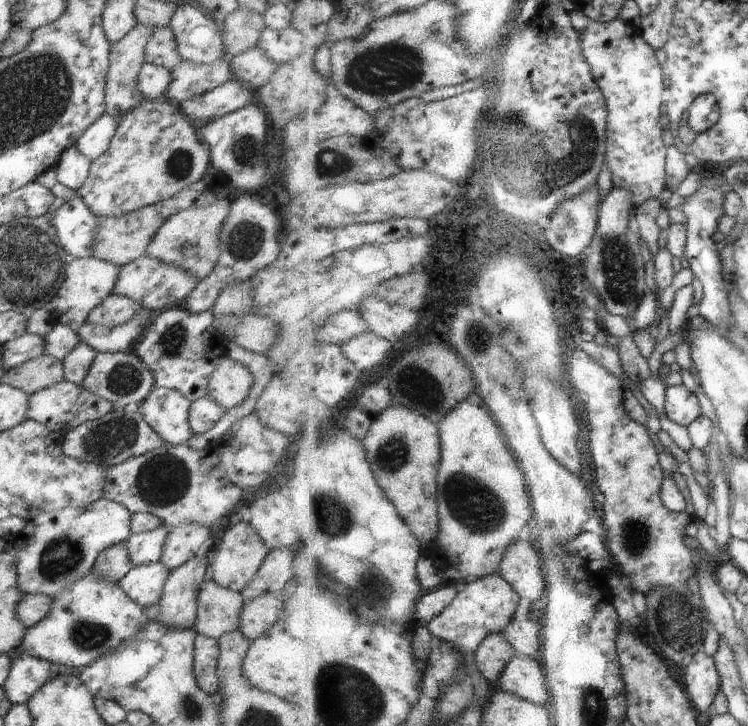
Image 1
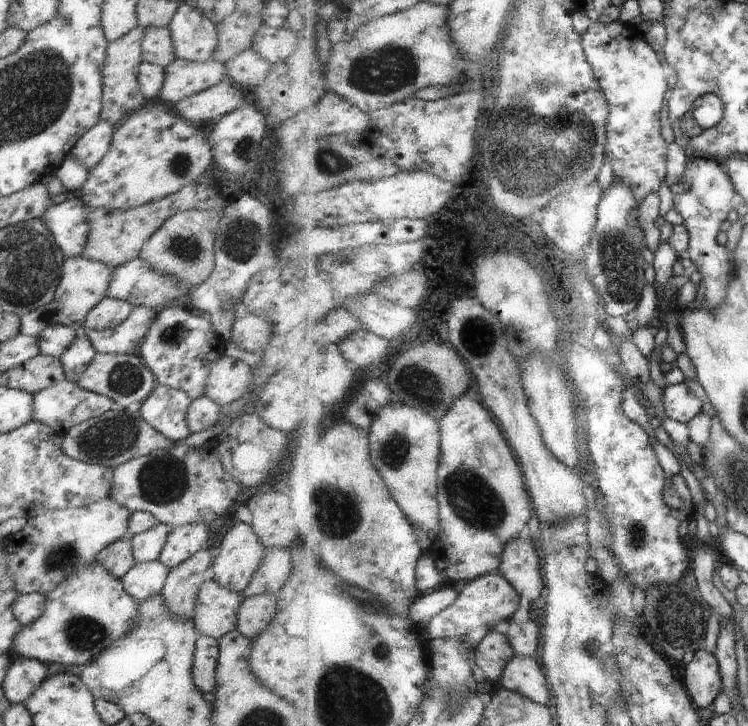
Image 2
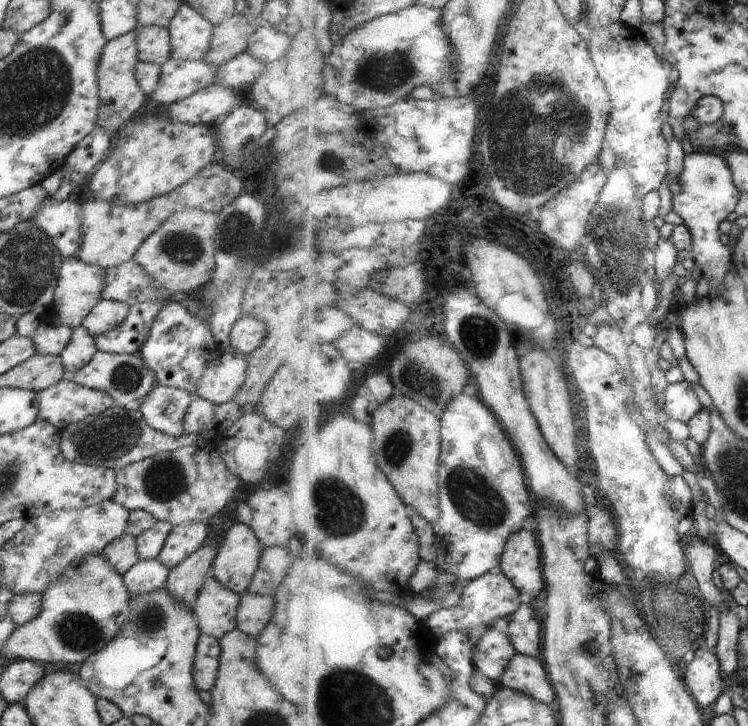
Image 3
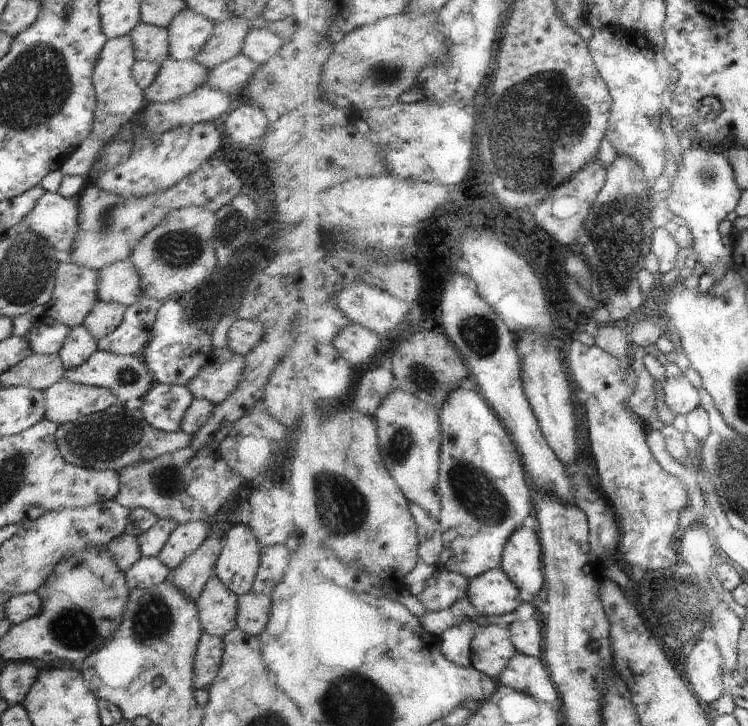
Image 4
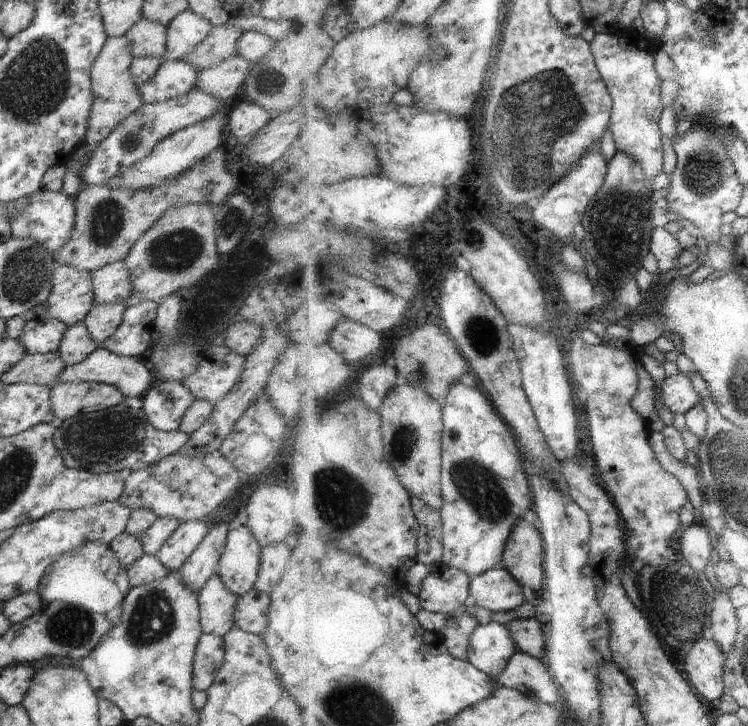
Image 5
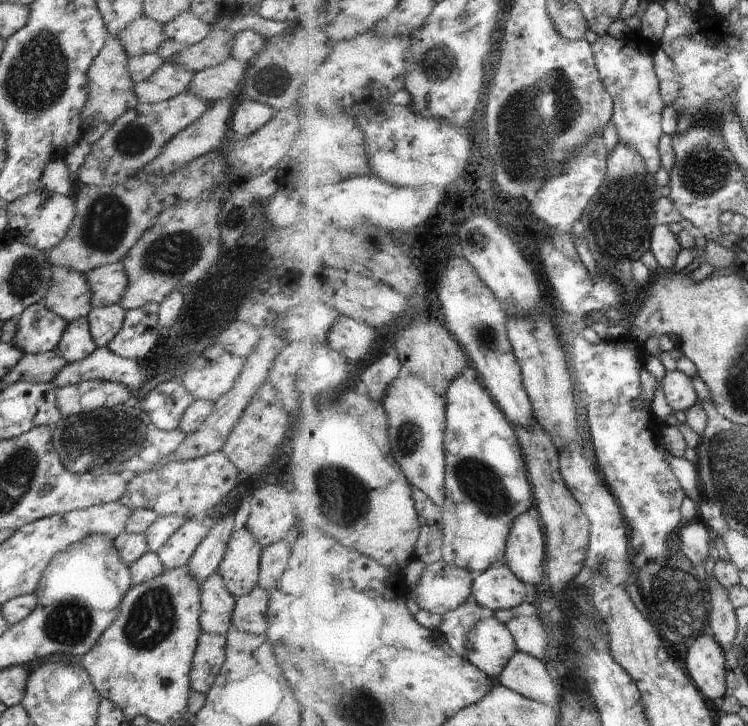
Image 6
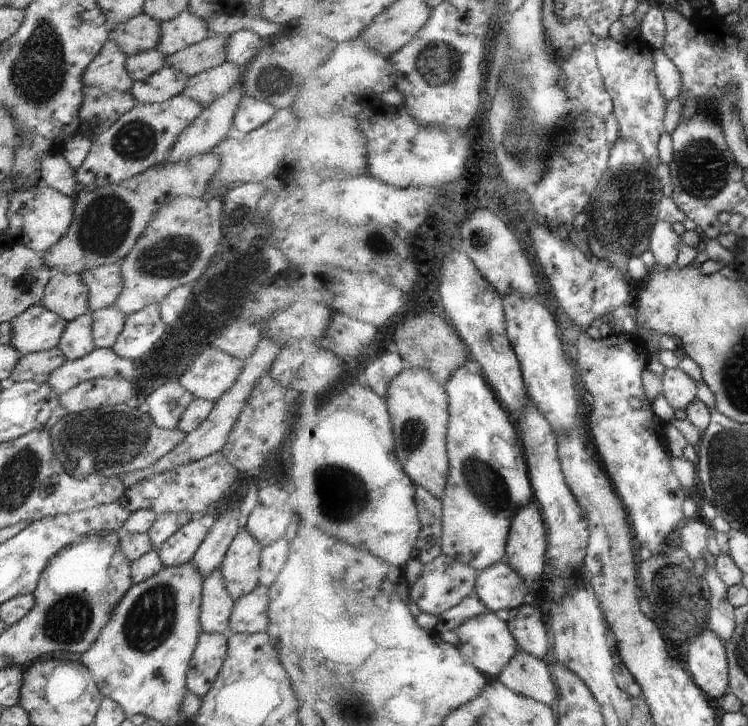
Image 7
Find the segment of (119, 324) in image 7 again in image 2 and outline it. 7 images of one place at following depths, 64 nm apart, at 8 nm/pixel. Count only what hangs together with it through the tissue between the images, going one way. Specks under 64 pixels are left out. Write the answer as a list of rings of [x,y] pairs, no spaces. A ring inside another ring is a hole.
[[[104,297],[102,302],[90,309],[82,328],[89,328],[90,330],[114,329],[117,324],[130,316],[132,308],[130,302],[125,300]]]

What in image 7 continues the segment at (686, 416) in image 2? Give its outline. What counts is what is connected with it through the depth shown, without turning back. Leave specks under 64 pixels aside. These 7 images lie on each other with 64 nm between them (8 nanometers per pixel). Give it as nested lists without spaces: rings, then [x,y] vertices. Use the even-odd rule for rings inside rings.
[[[680,366],[666,369],[663,376],[664,395],[669,404],[677,410],[688,408],[698,399],[698,381],[692,379]]]

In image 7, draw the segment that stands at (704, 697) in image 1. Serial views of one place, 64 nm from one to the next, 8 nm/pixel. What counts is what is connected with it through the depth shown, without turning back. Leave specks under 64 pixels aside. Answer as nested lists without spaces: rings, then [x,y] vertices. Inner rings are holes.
[[[708,629],[688,649],[687,667],[694,681],[712,701],[725,697],[731,688],[729,650],[716,632]]]

